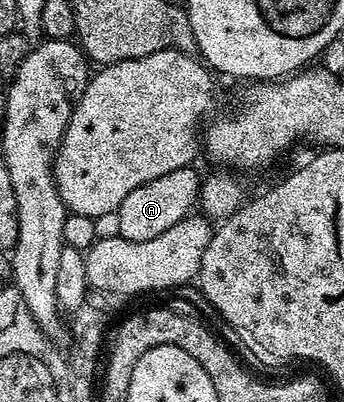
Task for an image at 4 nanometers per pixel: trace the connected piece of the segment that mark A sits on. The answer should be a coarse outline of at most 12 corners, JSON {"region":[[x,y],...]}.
{"region":[[170,170],[130,190],[115,231],[146,242],[197,207],[202,176]]}

